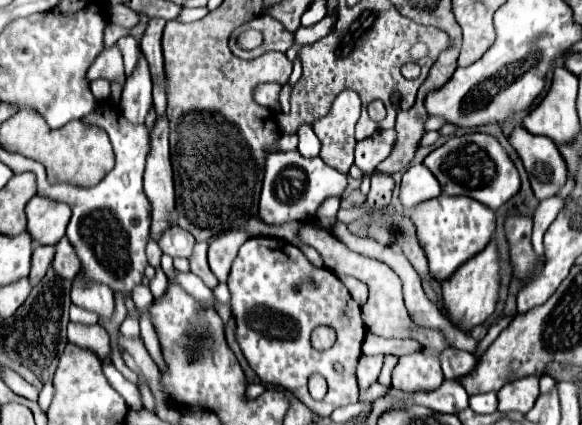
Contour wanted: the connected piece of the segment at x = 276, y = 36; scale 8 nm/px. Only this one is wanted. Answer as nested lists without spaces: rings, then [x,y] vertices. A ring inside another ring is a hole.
[[[258,16],[242,26],[238,26],[232,36],[230,36],[230,50],[234,56],[238,58],[244,58],[244,60],[252,60],[252,58],[258,58],[262,56],[264,52],[270,52],[270,50],[278,50],[278,52],[286,52],[294,42],[294,36],[278,22],[274,20],[272,16]],[[248,28],[254,28],[254,30],[260,30],[262,36],[264,36],[264,42],[254,48],[254,50],[240,50],[238,44],[236,44],[236,38],[240,32],[248,30]]]

